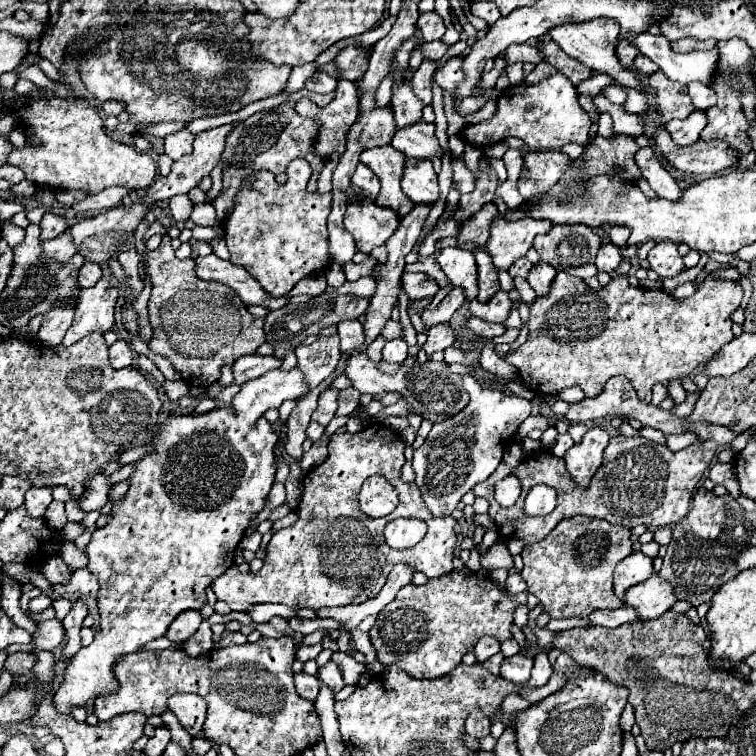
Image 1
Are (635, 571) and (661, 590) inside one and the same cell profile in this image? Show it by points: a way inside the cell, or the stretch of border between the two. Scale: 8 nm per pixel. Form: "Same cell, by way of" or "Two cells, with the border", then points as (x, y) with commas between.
Two cells, with the border (624, 602), (626, 601), (626, 592), (631, 587), (646, 581), (654, 573)

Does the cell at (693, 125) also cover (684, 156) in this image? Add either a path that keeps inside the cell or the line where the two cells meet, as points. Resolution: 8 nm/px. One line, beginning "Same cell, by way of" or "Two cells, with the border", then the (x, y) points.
Two cells, with the border (664, 126), (665, 131), (669, 132), (669, 135), (673, 138), (673, 141), (677, 143), (677, 145), (689, 146), (700, 140)

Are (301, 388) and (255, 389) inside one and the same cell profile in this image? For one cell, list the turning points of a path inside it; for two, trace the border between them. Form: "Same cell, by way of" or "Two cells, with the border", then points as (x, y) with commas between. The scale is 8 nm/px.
Same cell, by way of (256, 388)

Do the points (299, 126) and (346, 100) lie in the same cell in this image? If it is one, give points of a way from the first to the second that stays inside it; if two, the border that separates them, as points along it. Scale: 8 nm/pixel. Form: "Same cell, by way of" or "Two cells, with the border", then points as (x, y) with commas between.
Two cells, with the border (317, 105), (309, 98), (299, 99), (296, 104), (296, 110), (302, 116), (318, 118), (320, 121), (320, 133), (316, 138), (315, 149)

